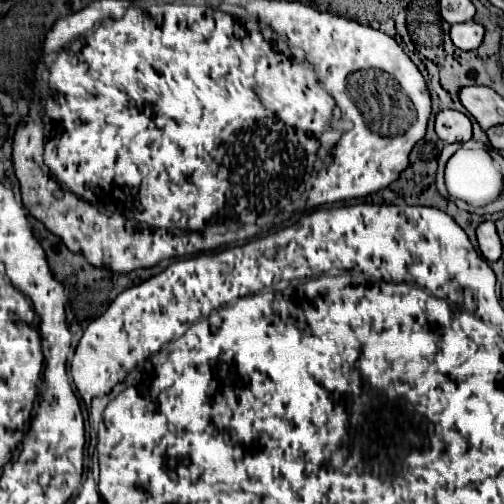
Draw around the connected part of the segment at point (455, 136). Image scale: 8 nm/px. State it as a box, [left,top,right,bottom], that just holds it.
[436,110,472,142]

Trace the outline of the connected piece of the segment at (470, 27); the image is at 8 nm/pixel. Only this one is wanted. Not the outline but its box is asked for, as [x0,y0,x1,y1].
[450,22,484,50]

